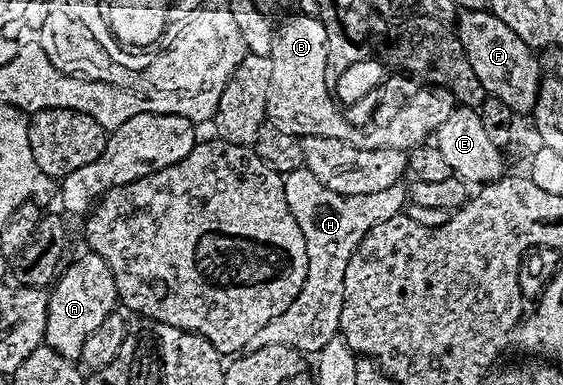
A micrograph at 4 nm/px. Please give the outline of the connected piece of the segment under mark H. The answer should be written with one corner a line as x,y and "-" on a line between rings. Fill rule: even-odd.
305,168
286,175
284,191
290,212
294,212
294,220
298,220
298,228
302,228
302,236
306,240
306,256
312,254
308,259
308,275
286,312
282,312
282,316
274,316
266,328
255,334
250,339
248,350
257,350
266,344
286,344
295,346
305,355
316,356
331,338
337,337
342,316
346,264
350,264
350,256
370,227
382,220
390,220
405,209
409,201
408,186
401,181
383,192
339,194
323,186
314,172
-
298,192
302,192
302,200
314,208
302,206

